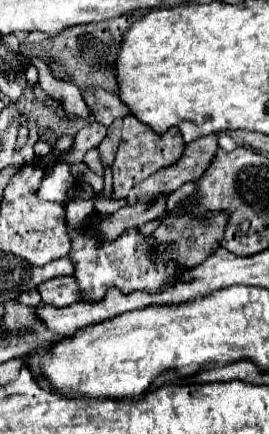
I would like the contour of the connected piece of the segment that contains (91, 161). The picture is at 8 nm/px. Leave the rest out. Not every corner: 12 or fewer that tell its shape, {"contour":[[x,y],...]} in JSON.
{"contour":[[90,150],[84,164],[96,172],[104,174],[98,150]]}

